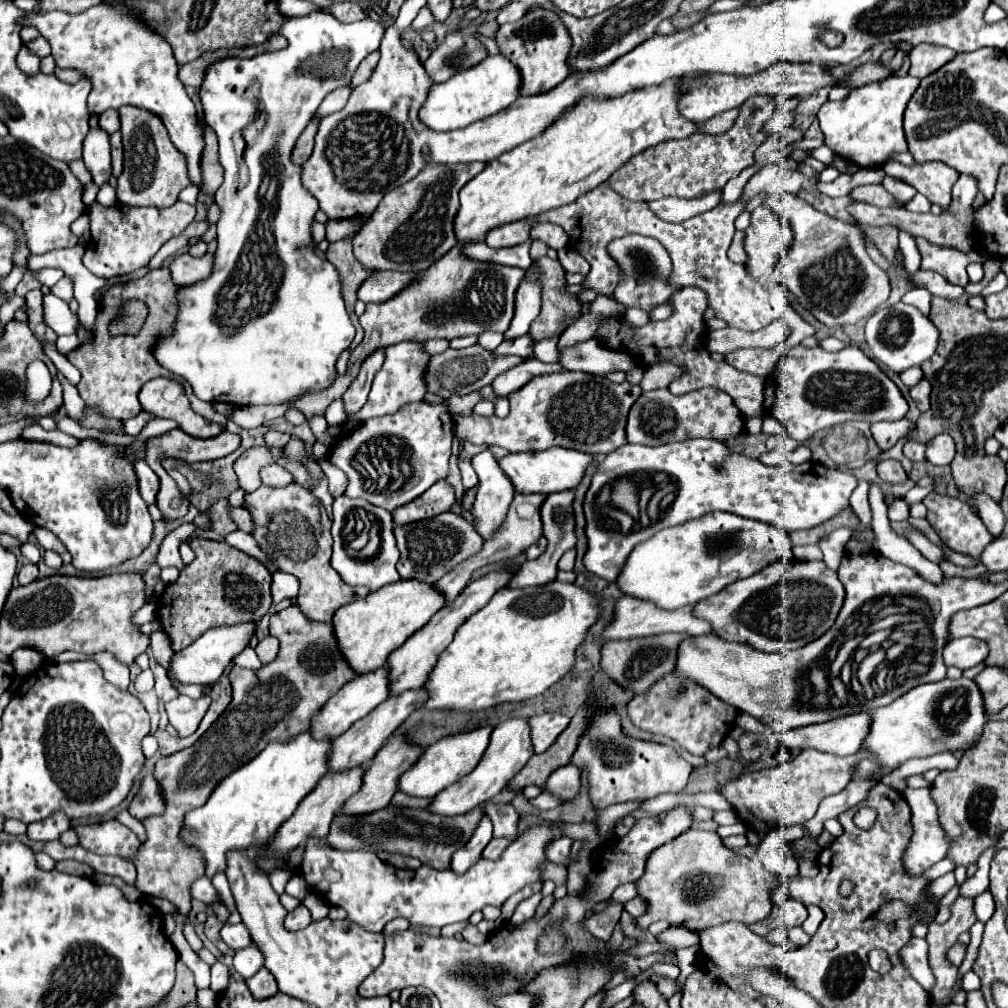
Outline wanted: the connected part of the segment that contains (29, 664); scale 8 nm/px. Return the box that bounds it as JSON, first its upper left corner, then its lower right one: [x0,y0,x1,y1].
[10,647,46,677]

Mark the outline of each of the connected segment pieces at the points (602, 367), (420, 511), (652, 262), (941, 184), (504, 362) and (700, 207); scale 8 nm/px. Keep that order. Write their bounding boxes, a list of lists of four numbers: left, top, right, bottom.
[[560,339,636,377],[392,479,454,525],[610,235,676,311],[884,161,956,213],[424,345,524,399],[650,191,722,223]]

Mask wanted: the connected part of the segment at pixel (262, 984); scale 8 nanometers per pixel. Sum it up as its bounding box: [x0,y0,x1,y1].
[246,967,278,999]

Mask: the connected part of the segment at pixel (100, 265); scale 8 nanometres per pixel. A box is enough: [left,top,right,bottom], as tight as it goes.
[84,201,194,279]

